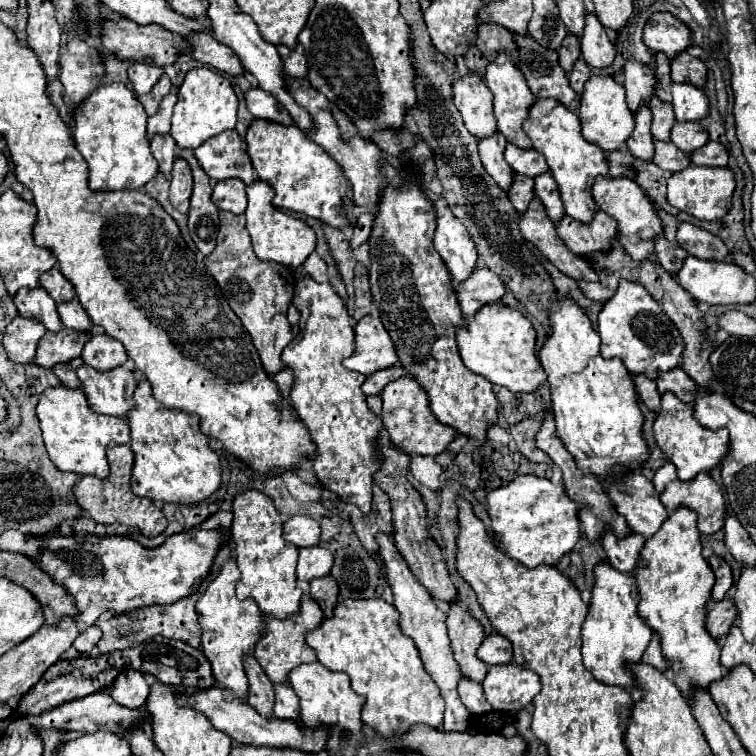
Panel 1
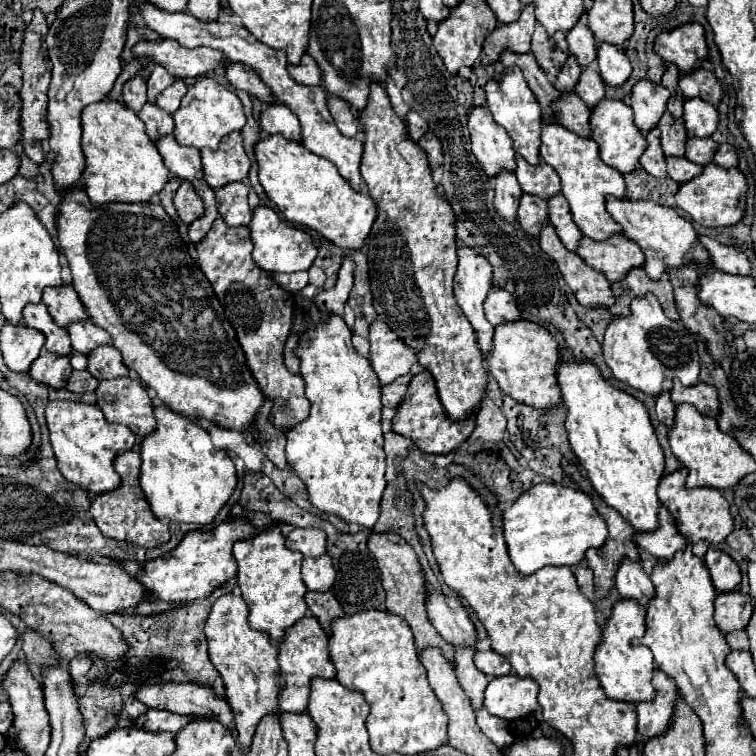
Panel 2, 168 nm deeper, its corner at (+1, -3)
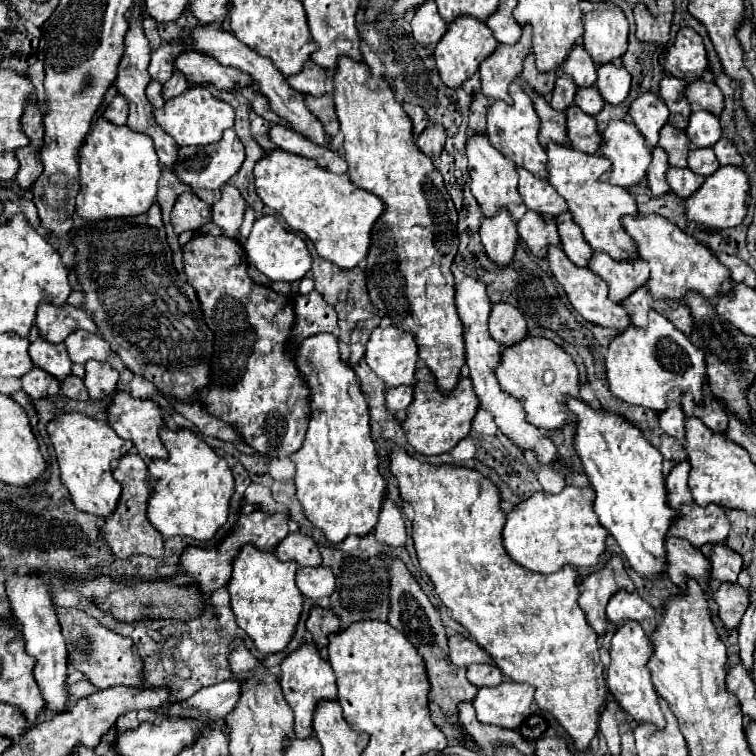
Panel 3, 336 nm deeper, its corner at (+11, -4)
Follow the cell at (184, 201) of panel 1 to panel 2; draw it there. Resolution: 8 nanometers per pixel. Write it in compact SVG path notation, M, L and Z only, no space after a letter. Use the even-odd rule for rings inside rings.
M183 180L179 190L175 192L173 204L175 204L175 210L177 210L179 218L185 224L191 224L195 218L199 218L199 214L203 214L203 202L197 198L195 188L187 180Z

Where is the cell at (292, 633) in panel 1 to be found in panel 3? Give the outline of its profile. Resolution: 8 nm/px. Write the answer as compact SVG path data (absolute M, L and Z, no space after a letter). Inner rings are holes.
M305 643L295 653L283 659L281 663L281 689L285 701L295 713L295 735L299 739L307 739L313 733L313 711L321 701L335 701L337 699L337 685L331 665L321 659L317 647L313 643Z

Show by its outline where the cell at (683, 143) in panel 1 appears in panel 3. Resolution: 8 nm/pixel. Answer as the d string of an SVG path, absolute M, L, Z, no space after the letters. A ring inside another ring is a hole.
M691 149L689 151L689 169L697 175L709 177L719 169L719 161L713 153L713 149Z

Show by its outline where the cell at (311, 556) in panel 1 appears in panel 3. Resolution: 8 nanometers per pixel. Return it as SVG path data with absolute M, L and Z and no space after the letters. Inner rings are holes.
M299 567L297 587L305 597L317 601L335 591L335 575L327 567Z

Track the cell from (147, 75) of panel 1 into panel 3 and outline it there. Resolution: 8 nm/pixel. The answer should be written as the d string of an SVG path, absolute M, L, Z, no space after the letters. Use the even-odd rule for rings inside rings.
M115 95L113 103L105 109L105 119L101 117L79 151L81 165L81 191L77 195L77 217L83 221L103 221L117 217L133 217L147 213L155 203L157 181L161 177L159 159L153 151L153 143L147 135L129 131L129 127L113 127L127 123L127 103L125 97Z

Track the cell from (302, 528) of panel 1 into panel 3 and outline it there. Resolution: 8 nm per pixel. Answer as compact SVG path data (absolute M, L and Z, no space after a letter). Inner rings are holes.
M303 533L287 535L275 549L275 555L281 561L297 561L301 567L321 565L321 553L317 543L309 535L303 535Z

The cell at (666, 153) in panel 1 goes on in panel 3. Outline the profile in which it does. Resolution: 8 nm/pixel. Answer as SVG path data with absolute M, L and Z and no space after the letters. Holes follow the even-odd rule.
M675 167L669 169L667 179L669 179L671 191L673 191L675 195L679 195L681 199L691 197L691 195L703 185L703 181L705 181L705 177L693 173L691 169L675 169Z

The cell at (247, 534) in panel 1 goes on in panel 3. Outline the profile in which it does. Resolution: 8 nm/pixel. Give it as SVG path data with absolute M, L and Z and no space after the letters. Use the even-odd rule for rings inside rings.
M243 547L233 561L233 577L227 585L231 593L231 609L237 625L253 639L257 651L265 657L281 653L295 635L297 621L303 611L303 595L295 585L297 563L279 561L273 553L261 553L257 547Z

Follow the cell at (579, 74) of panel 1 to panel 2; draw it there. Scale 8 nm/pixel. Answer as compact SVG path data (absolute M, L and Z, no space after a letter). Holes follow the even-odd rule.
M589 64L583 70L583 74L575 86L575 92L579 94L579 98L583 98L583 102L587 106L595 106L595 102L599 102L599 98L605 96L605 82L599 78L595 64Z

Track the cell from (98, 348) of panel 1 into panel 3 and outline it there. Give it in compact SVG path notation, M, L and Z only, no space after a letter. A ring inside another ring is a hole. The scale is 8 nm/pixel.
M89 363L85 365L85 387L91 401L101 401L115 391L119 373L109 363Z

